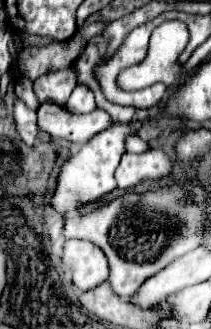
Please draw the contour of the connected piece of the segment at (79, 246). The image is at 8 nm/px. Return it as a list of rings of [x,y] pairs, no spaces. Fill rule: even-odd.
[[[67,240],[63,260],[73,268],[73,284],[85,292],[109,278],[105,252],[87,240]]]

